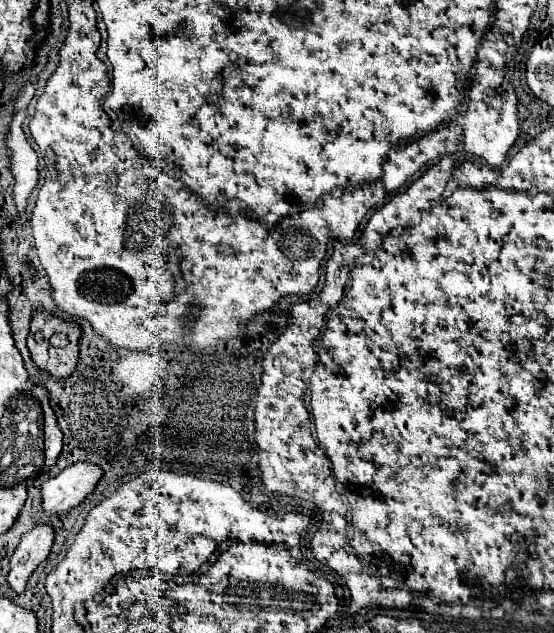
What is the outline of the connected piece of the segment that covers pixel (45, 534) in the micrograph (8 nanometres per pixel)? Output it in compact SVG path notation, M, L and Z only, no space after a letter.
M37 524L33 530L23 534L15 554L11 556L11 572L7 576L11 588L21 594L27 586L31 572L49 556L53 546L55 530L51 524Z

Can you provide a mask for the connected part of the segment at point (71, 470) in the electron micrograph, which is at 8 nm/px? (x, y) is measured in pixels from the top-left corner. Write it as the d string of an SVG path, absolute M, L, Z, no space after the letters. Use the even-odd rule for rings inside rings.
M77 462L77 464L67 466L55 478L49 478L41 486L41 492L43 492L43 510L51 512L51 514L55 514L55 512L57 514L69 512L71 508L81 504L87 494L91 494L95 490L95 486L101 480L101 476L103 476L103 470L97 468L97 464L91 464L91 462Z

